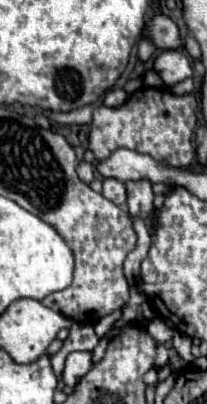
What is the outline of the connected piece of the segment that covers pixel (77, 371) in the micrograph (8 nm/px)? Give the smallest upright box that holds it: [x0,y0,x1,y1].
[63,351,93,387]

